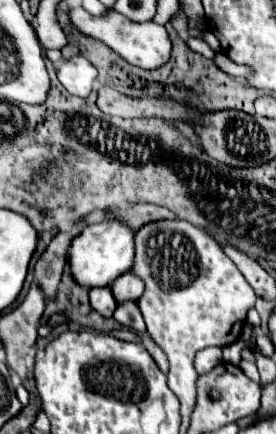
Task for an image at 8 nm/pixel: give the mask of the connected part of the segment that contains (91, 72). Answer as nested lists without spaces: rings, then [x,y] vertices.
[[[72,56],[68,62],[64,62],[58,70],[60,84],[72,94],[86,98],[92,92],[94,80],[96,80],[96,68],[84,58],[84,56]]]

